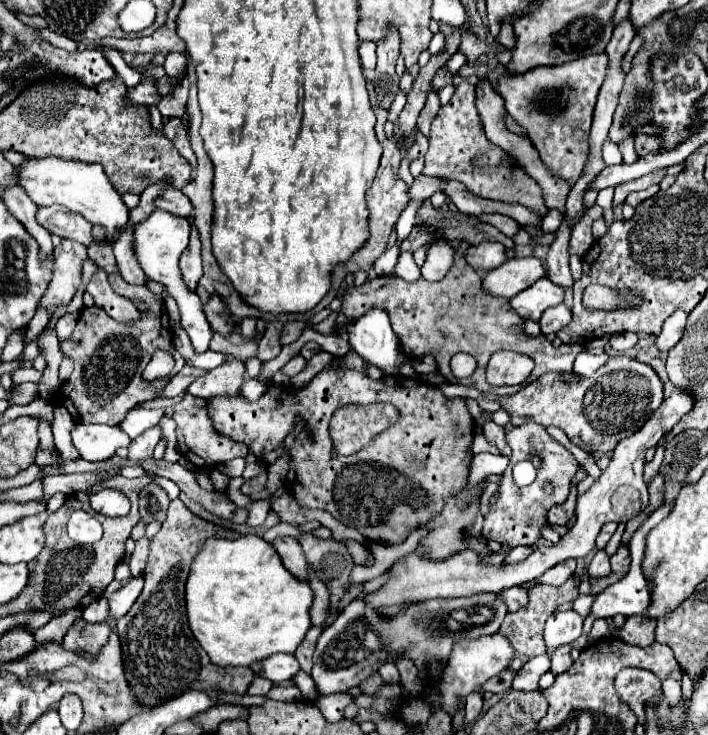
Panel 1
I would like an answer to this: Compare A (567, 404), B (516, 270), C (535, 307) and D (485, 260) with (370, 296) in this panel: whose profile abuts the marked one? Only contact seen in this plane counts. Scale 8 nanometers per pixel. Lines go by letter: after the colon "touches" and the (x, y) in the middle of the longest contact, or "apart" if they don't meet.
A: touches (547, 373)
B: touches (492, 292)
C: touches (515, 311)
D: touches (465, 259)

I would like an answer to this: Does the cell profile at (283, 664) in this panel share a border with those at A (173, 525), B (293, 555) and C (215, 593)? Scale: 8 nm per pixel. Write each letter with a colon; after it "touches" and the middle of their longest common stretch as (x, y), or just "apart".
A: touches (251, 670)
B: apart
C: touches (270, 655)

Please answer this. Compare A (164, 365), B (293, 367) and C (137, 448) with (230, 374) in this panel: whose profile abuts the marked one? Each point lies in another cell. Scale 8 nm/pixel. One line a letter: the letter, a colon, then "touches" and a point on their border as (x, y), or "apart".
A: apart
B: apart
C: apart

